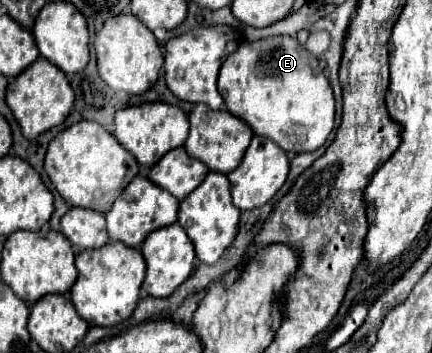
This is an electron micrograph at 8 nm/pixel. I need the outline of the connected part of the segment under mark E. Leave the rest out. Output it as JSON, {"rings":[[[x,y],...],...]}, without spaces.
{"rings":[[[293,36],[241,42],[219,70],[219,92],[233,116],[245,120],[255,134],[277,142],[285,152],[313,152],[327,142],[333,130],[331,84],[315,58]]]}

